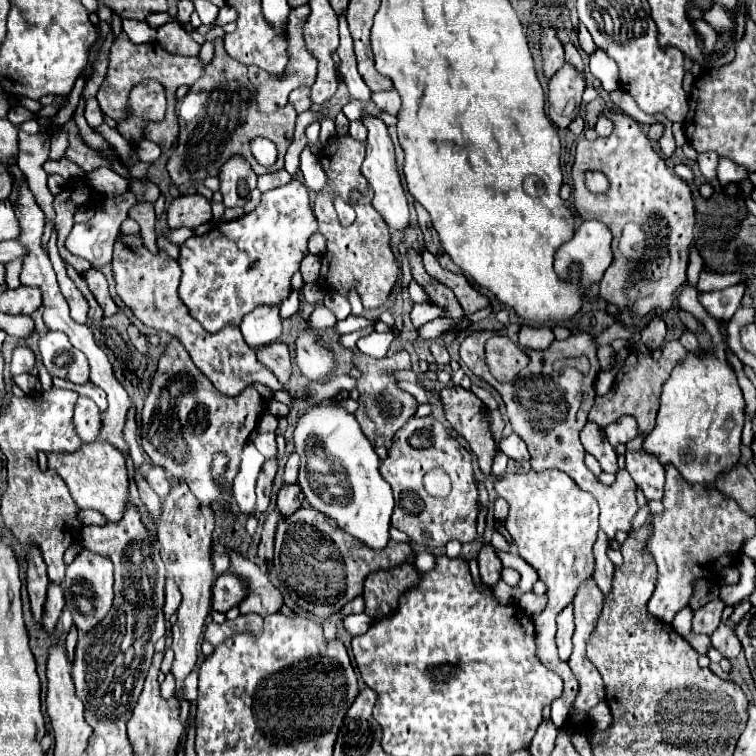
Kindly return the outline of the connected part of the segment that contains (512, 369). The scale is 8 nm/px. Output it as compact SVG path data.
M494 336L486 342L486 364L492 376L500 382L510 382L526 368L526 354L506 336Z

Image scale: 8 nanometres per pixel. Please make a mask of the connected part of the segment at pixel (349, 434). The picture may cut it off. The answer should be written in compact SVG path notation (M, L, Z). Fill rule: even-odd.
M334 402L316 406L300 418L300 424L294 432L294 442L298 454L302 456L298 482L306 502L334 520L346 534L358 538L372 550L382 550L390 540L390 516L394 498L390 484L386 484L380 476L380 458L376 456L372 442L360 430L356 418L348 414L344 406ZM308 446L320 450L312 450ZM330 456L336 462L332 462Z

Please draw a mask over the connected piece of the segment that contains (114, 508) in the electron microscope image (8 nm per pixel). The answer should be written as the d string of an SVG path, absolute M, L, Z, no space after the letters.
M94 442L94 444L84 444L80 450L72 454L50 454L48 456L48 466L54 468L62 480L66 482L74 502L82 510L98 510L100 514L106 516L108 522L118 522L128 506L128 470L124 456L120 454L118 448L114 448L110 442Z

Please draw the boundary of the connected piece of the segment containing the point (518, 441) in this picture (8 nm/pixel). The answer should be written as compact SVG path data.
M510 434L508 438L500 440L500 448L512 460L518 460L518 462L520 460L530 460L530 454L526 450L526 444L524 444L524 440L518 434Z

